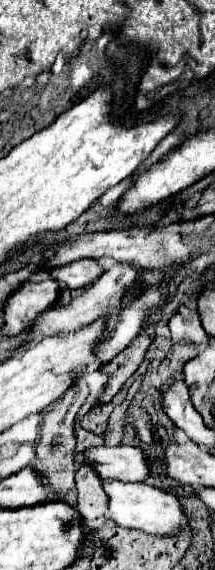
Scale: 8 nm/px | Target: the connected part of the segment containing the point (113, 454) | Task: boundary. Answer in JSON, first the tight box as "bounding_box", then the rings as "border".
{"bounding_box":[85,447,151,481],"border":[[[93,447],[85,451],[87,463],[91,463],[99,477],[117,481],[147,481],[151,477],[151,465],[139,447]]]}

